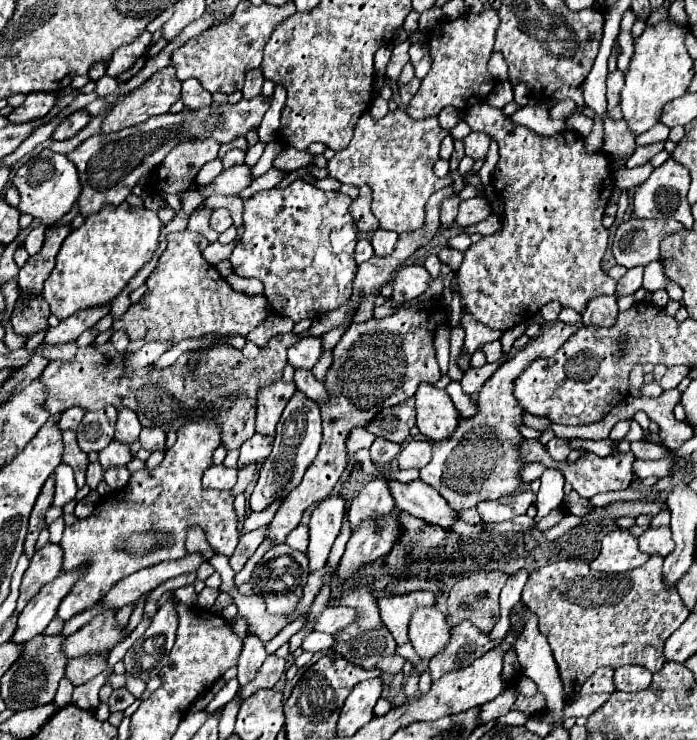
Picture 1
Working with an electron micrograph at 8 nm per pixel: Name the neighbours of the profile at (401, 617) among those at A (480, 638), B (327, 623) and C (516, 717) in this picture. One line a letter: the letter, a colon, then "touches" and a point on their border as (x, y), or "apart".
A: apart
B: apart
C: apart

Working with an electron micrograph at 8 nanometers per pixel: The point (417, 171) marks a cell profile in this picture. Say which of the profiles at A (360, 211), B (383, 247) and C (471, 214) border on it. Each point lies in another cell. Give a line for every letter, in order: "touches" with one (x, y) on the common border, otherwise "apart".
A: touches (371, 203)
B: touches (390, 230)
C: apart

